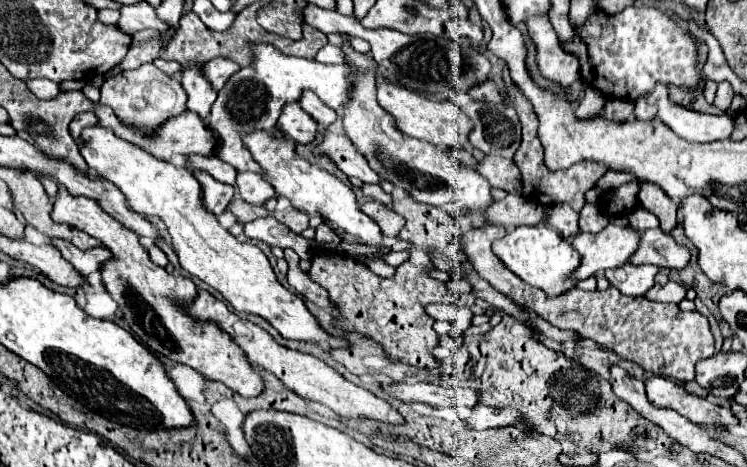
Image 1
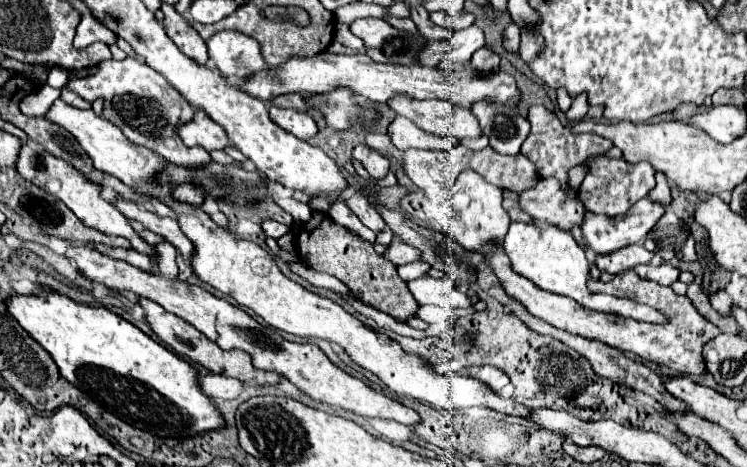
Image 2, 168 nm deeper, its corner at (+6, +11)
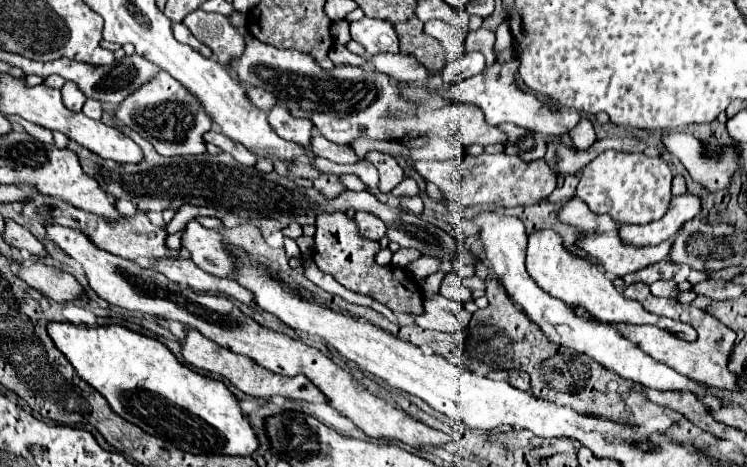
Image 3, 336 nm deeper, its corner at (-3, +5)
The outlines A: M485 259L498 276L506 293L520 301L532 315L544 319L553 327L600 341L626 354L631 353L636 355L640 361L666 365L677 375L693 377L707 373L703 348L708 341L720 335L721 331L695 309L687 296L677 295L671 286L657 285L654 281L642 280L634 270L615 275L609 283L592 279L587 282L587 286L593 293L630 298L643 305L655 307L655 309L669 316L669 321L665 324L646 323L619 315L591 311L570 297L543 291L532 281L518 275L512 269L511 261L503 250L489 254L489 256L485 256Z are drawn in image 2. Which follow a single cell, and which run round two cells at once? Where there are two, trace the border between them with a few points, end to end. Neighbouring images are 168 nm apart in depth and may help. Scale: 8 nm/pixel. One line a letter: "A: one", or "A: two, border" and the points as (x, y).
A: one

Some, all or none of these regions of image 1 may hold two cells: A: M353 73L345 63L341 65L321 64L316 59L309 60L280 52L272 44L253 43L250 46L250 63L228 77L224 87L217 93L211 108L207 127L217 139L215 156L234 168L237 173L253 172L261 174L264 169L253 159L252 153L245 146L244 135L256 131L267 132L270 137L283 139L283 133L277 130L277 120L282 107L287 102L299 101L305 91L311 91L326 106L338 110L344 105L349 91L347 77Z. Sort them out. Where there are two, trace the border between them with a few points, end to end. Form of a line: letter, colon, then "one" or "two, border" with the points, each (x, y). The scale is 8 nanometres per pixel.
A: one

